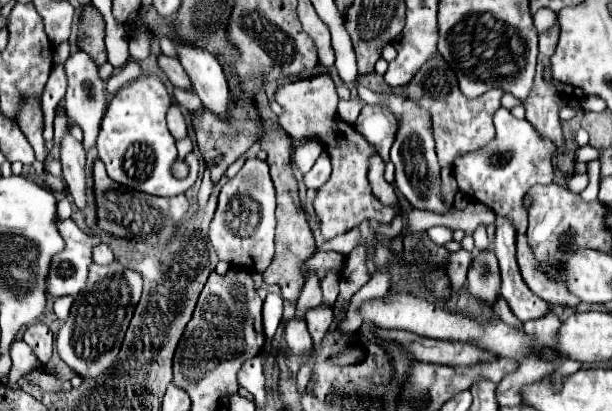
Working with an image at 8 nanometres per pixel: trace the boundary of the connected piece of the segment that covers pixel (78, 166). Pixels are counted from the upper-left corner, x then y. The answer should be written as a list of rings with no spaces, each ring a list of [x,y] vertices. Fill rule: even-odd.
[[[69,130],[63,136],[59,144],[59,154],[61,154],[61,166],[63,166],[63,178],[69,184],[69,192],[75,200],[75,206],[79,210],[85,208],[85,184],[87,184],[87,174],[85,174],[85,150],[79,140],[75,140]]]

